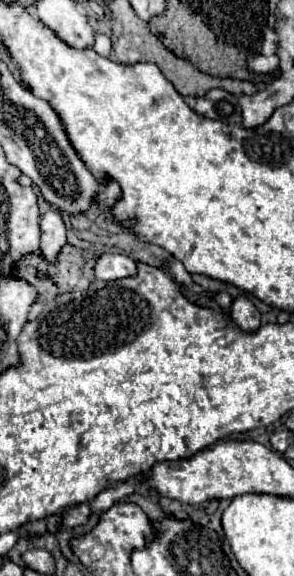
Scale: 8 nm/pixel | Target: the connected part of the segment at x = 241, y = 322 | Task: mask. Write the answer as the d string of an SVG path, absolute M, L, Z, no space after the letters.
M243 295L233 299L233 303L231 303L231 317L245 331L255 331L261 325L261 321L259 321L261 315L259 315L257 307L247 297L243 297Z

